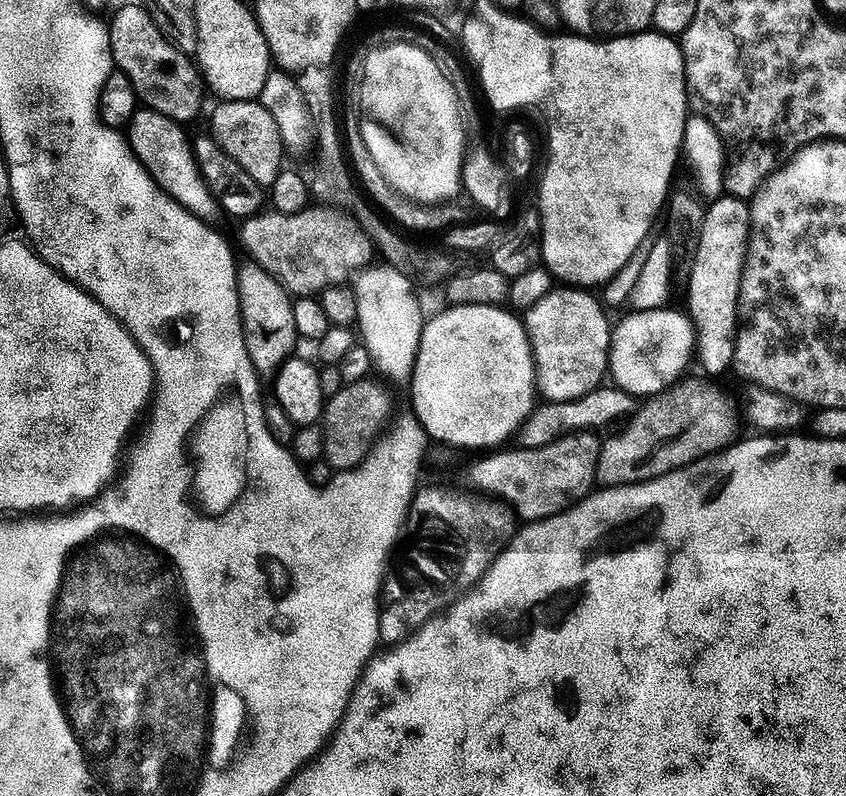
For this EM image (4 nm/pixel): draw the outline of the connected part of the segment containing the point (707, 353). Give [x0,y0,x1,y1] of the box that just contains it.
[686,194,748,378]

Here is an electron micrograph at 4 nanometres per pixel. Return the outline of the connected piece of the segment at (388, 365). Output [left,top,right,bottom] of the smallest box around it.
[354,266,426,381]

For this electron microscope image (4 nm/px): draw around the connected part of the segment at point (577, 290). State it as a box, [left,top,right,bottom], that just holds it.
[523,286,612,401]

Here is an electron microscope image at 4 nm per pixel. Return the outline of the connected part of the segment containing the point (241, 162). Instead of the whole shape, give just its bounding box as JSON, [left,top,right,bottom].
[212,99,286,186]

